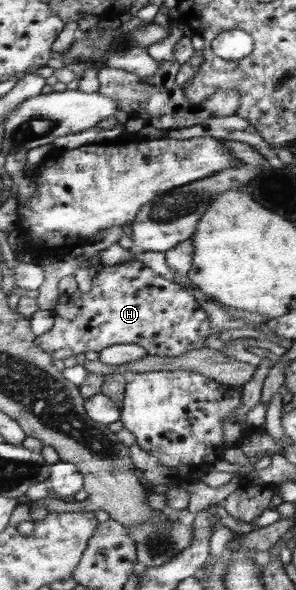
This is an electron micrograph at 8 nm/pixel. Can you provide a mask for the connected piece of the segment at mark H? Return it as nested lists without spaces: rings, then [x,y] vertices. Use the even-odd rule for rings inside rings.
[[[135,259],[104,266],[98,276],[92,279],[92,288],[89,292],[81,293],[77,290],[73,294],[60,294],[53,312],[55,317],[53,328],[37,337],[37,345],[49,353],[52,359],[62,361],[69,357],[77,357],[81,353],[90,351],[99,353],[113,345],[127,344],[139,345],[149,355],[178,357],[187,351],[204,347],[203,341],[207,339],[211,327],[207,313],[199,307],[193,295],[185,291],[185,287],[155,275],[143,262]]]

